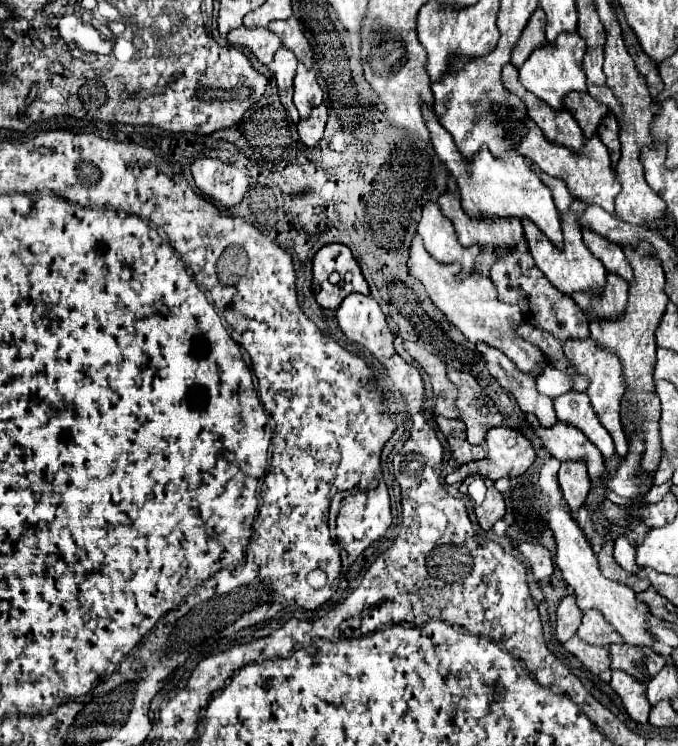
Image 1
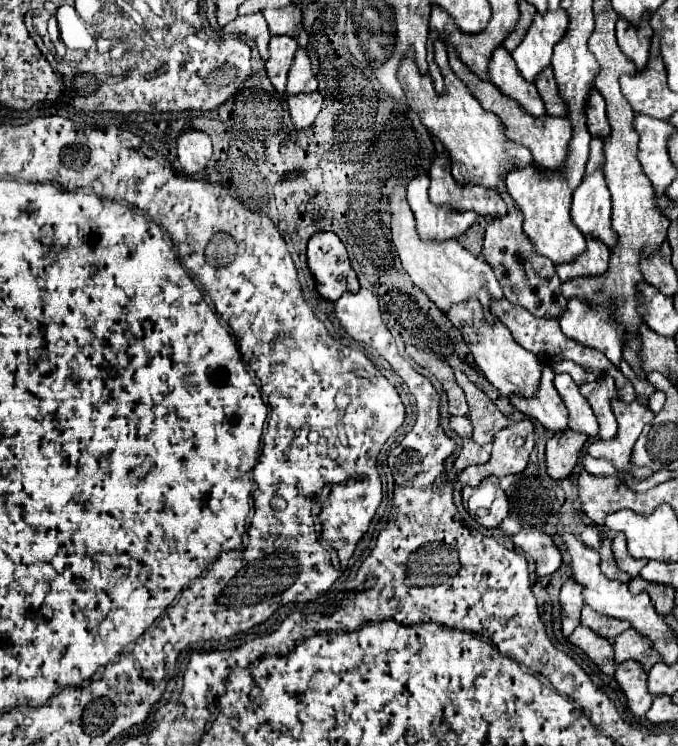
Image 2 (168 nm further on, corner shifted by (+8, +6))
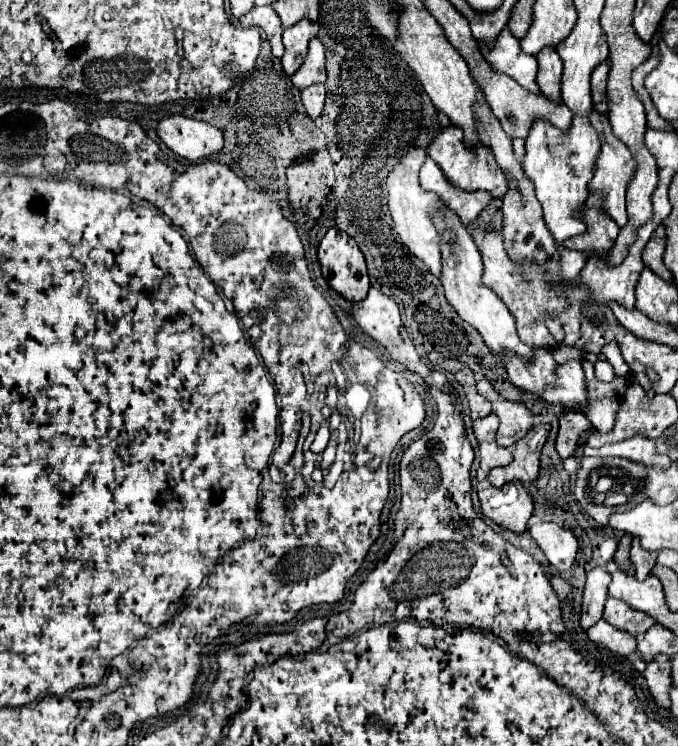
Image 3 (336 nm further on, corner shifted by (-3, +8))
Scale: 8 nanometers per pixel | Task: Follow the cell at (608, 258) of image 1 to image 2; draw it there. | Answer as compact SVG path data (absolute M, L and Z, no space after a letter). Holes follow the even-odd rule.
M593 137L585 179L583 179L583 183L581 183L581 185L575 189L575 193L573 193L571 217L573 217L573 223L581 229L581 233L593 235L593 237L601 239L601 241L611 249L611 247L615 247L615 243L617 243L617 233L611 231L611 229L613 229L613 227L611 227L611 195L609 195L605 177L601 175L601 163L605 163L603 139L601 139L601 137Z

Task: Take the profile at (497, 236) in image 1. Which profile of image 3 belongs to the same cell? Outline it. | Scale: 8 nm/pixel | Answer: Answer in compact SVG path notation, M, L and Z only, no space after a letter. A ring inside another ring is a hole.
M452 125L442 129L442 133L438 133L436 141L432 141L432 145L428 145L428 155L432 155L432 159L440 165L446 179L462 191L488 191L492 197L498 197L498 199L508 193L506 177L504 177L502 169L496 165L494 155L488 153L488 149L484 145L480 145L480 153L468 153L468 149L464 149L460 129L452 129Z

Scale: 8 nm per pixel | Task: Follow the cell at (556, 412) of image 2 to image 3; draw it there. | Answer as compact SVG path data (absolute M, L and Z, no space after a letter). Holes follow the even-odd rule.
M536 349L536 361L508 361L506 371L508 379L514 387L542 395L548 385L554 385L556 381L556 367L558 363L554 361L552 353L546 349Z

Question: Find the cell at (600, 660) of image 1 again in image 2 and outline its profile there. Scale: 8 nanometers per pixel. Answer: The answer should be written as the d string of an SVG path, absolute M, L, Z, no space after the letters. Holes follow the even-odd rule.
M579 625L571 635L569 635L569 641L573 645L577 645L579 649L583 649L589 659L605 673L605 675L615 675L615 669L617 669L617 663L613 661L613 645L611 641L607 641L605 637L593 633L591 629Z

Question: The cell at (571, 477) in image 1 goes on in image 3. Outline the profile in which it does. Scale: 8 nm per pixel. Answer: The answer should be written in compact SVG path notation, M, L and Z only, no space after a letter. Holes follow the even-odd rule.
M564 411L560 415L560 431L558 431L558 439L556 439L556 451L562 459L568 459L570 455L574 455L582 433L590 431L590 421L584 413L568 413Z

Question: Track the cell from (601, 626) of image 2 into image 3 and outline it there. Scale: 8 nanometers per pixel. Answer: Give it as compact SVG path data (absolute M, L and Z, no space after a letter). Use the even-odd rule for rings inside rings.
M608 597L608 601L606 601L602 619L608 621L610 625L614 625L616 629L628 631L634 637L642 637L656 623L646 613L640 613L640 611L628 607L624 601L616 601L612 597Z

